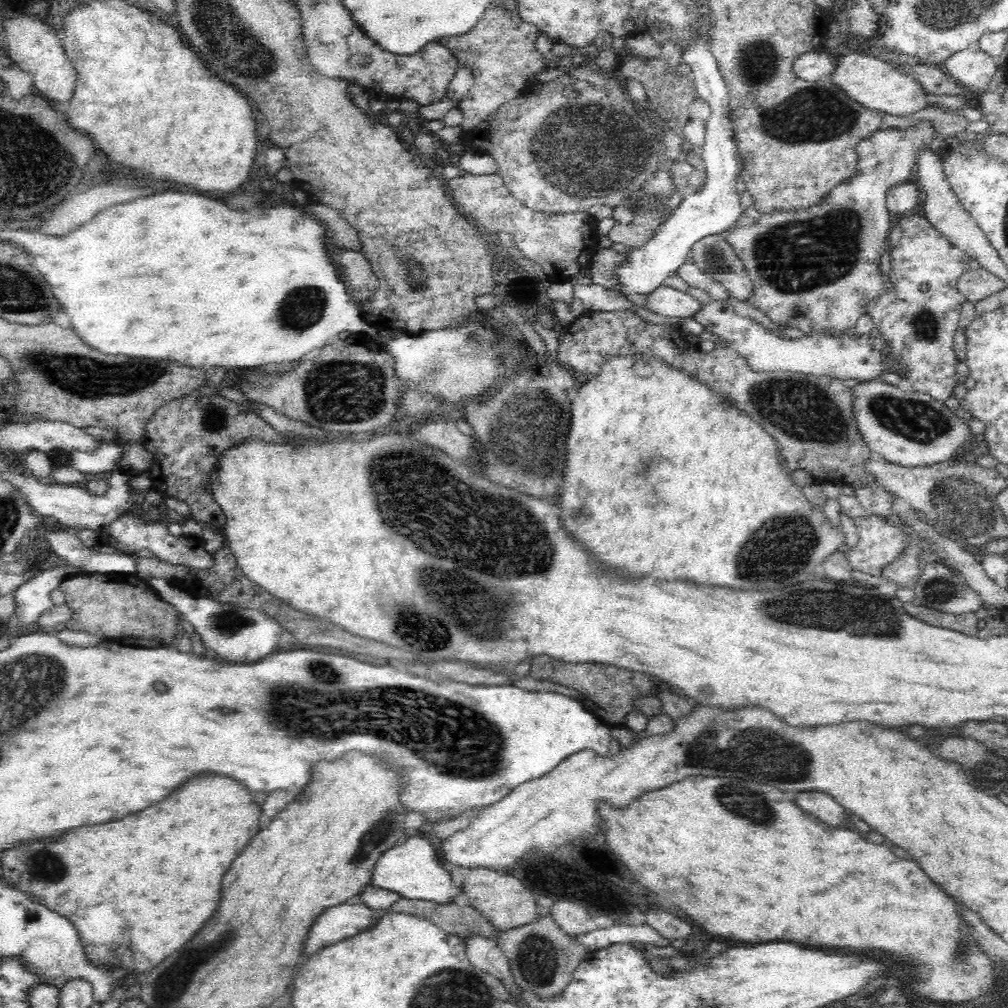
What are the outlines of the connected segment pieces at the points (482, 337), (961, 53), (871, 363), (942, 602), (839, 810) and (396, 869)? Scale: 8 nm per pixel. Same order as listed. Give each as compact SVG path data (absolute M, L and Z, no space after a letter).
M468 324L462 330L434 330L420 332L419 335L411 335L408 332L401 332L399 336L382 336L380 345L396 357L396 373L407 390L418 387L430 393L442 393L446 402L460 402L476 398L484 394L490 384L496 384L504 370L498 368L496 354L498 350L492 348L494 332L490 328L484 328L480 324Z
M975 45L955 52L942 66L962 85L978 93L986 88L997 69L992 55Z
M710 300L703 304L703 308L699 313L694 314L693 318L700 322L706 331L722 338L725 346L733 348L742 357L746 357L752 369L758 372L801 372L816 376L826 375L840 380L855 378L862 383L878 381L882 374L892 374L892 372L896 372L901 380L908 377L908 370L903 366L895 366L899 356L892 353L892 347L888 346L882 335L849 336L845 332L832 334L826 331L814 331L794 340L794 338L774 334L771 329L765 328L758 321L740 315L732 304L724 301Z
M942 562L922 565L919 576L912 583L915 604L949 614L976 613L983 607L980 595L968 586L959 571Z
M800 792L796 796L796 802L798 802L800 808L804 808L806 812L818 816L820 820L824 820L830 826L848 825L850 811L825 792Z
M422 833L409 835L398 845L381 854L374 866L370 884L393 890L404 898L435 902L437 905L451 905L462 894L463 886L454 882L450 871L444 868L444 863L428 836Z

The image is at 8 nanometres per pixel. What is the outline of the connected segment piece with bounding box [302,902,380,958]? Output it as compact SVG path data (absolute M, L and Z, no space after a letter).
M362 903L330 906L312 924L302 946L302 956L308 958L327 946L358 934L372 926L378 918L371 908Z

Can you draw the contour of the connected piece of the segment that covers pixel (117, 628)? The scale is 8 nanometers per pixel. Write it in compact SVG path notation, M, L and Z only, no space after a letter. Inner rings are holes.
M76 571L63 580L59 586L65 594L66 604L73 607L73 616L65 623L66 628L74 631L84 630L90 635L118 640L130 646L170 646L170 640L184 630L178 620L178 612L173 605L161 599L156 589L149 587L134 588L125 583L125 574ZM180 628L180 630L176 630ZM136 638L146 642L134 642Z

